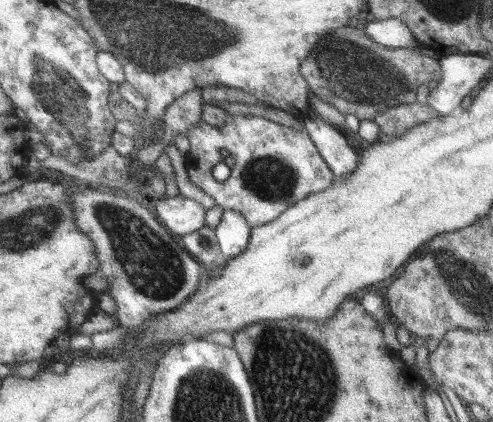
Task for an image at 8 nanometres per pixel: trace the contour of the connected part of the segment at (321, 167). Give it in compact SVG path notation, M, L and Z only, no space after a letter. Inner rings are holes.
M230 112L227 123L223 127L209 125L203 121L189 127L185 133L190 143L186 153L186 169L191 181L210 195L223 209L239 211L253 227L271 223L278 219L291 205L315 192L322 192L334 183L334 173L327 165L325 158L318 151L318 146L305 131L293 131L289 127L279 127L279 123L271 123L269 118L260 116L243 116ZM217 163L225 163L231 170L225 181L217 181L211 172Z

